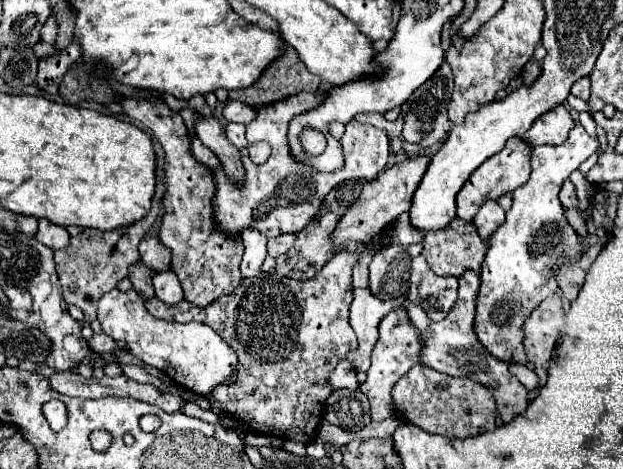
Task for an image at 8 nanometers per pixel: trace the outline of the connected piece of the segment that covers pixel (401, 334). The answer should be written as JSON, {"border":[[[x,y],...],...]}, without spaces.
{"border":[[[394,309],[380,321],[380,339],[372,351],[372,367],[366,373],[366,381],[360,385],[360,391],[370,401],[370,415],[372,421],[384,421],[392,415],[392,395],[390,389],[394,383],[412,367],[418,363],[420,353],[420,335],[412,327],[408,315],[404,309]]]}

